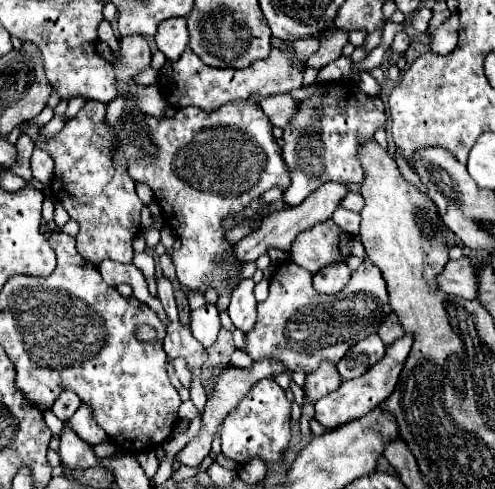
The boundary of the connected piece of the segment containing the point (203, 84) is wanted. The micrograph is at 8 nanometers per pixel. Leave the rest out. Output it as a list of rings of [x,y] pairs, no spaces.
[[[188,47],[178,61],[166,59],[158,75],[158,89],[172,109],[196,105],[202,111],[210,113],[220,109],[228,101],[250,99],[252,95],[268,97],[268,95],[278,95],[298,89],[302,87],[302,75],[304,75],[304,67],[296,67],[296,63],[292,63],[292,59],[284,55],[284,51],[276,51],[276,49],[272,49],[268,59],[256,61],[248,69],[214,69],[202,63],[198,55]]]

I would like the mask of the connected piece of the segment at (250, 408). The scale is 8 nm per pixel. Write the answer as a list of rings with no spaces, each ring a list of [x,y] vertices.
[[[260,379],[226,415],[222,425],[222,453],[238,465],[244,465],[254,457],[272,465],[284,457],[290,437],[290,401],[274,379]]]

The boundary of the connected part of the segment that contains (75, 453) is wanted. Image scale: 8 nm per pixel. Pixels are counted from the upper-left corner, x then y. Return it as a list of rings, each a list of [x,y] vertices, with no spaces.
[[[68,427],[62,429],[58,453],[60,453],[62,465],[68,467],[70,471],[88,469],[88,467],[94,467],[98,463],[92,445],[84,443],[84,439],[80,439],[74,431],[68,431]]]

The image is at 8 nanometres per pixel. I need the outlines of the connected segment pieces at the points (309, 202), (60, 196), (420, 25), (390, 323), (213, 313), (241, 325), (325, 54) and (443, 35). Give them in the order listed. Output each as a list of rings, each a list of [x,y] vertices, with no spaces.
[[[324,183],[322,187],[318,187],[310,197],[304,199],[304,203],[296,205],[296,207],[284,207],[268,217],[264,217],[262,221],[262,227],[258,231],[252,231],[250,235],[246,235],[242,241],[238,241],[232,251],[226,255],[226,265],[244,265],[244,263],[250,263],[250,261],[256,261],[260,255],[264,255],[270,247],[276,247],[276,249],[282,249],[282,251],[288,251],[288,247],[292,245],[292,241],[296,239],[296,235],[300,231],[304,231],[306,227],[312,227],[312,223],[318,223],[318,221],[324,221],[324,219],[330,219],[334,209],[340,205],[340,199],[348,193],[348,189],[342,185],[342,183]]]
[[[86,101],[84,107],[78,111],[78,115],[70,119],[60,133],[56,133],[54,137],[46,141],[42,141],[38,135],[40,127],[24,127],[24,133],[32,135],[36,145],[46,147],[46,151],[52,155],[56,163],[50,189],[52,189],[52,195],[66,207],[68,215],[80,223],[80,233],[76,235],[76,249],[80,251],[80,255],[84,255],[84,259],[96,265],[100,265],[104,259],[112,259],[118,263],[132,263],[132,255],[134,255],[132,241],[140,231],[140,211],[144,203],[138,199],[136,189],[134,189],[136,185],[126,173],[126,169],[122,165],[114,165],[112,161],[114,143],[112,143],[108,125],[104,123],[104,109],[106,109],[106,103]]]
[[[422,7],[420,11],[416,11],[412,17],[410,17],[410,27],[424,33],[428,29],[428,23],[430,23],[430,17],[432,17],[432,11]]]
[[[392,313],[384,319],[384,323],[380,325],[380,329],[378,329],[376,333],[378,333],[378,337],[384,341],[386,347],[390,347],[396,339],[404,337],[404,329],[400,327],[400,321],[398,321],[396,315],[392,315]]]
[[[204,305],[202,309],[192,311],[190,315],[190,331],[204,345],[210,347],[220,331],[220,317],[214,305]]]
[[[244,279],[240,281],[240,285],[232,291],[232,299],[228,305],[228,315],[232,319],[232,323],[236,325],[236,329],[248,333],[252,331],[254,323],[256,323],[256,299],[254,299],[254,281],[252,279]]]
[[[328,31],[324,37],[322,37],[322,43],[320,43],[320,49],[308,59],[308,67],[316,67],[316,69],[322,69],[326,67],[328,63],[336,61],[340,55],[342,55],[342,47],[348,43],[348,33],[346,31]]]
[[[452,13],[450,19],[444,21],[432,33],[432,43],[430,43],[432,51],[436,51],[436,53],[448,53],[448,51],[452,51],[456,47],[456,43],[458,43],[458,27],[460,27],[458,13]]]

